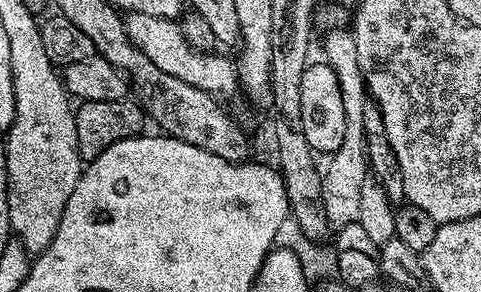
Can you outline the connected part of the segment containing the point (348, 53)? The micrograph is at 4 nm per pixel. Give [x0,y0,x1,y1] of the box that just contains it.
[321,30,369,225]

